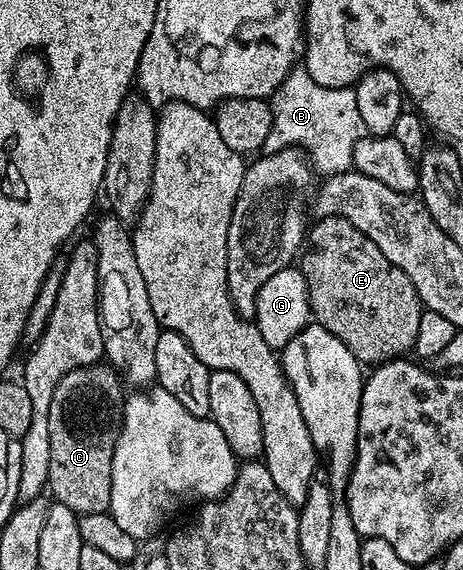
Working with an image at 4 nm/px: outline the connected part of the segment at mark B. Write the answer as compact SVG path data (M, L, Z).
M297 66L272 93L270 107L272 110L272 125L263 147L265 153L277 152L283 148L301 149L314 165L315 171L317 173L324 172L320 174L325 177L333 176L339 172L347 172L353 167L354 146L358 146L358 142L366 134L362 117L358 115L355 87L331 88L330 86L318 86L318 82L314 82L314 78L310 78L306 69Z

